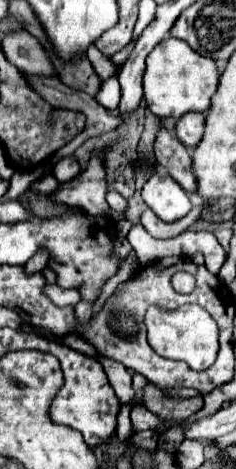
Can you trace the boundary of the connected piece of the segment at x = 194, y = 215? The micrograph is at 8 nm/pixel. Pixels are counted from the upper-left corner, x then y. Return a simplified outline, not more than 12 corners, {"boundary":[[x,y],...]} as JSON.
{"boundary":[[195,205],[189,215],[165,223],[151,209],[141,223],[155,239],[171,239],[199,221],[205,205]]}

